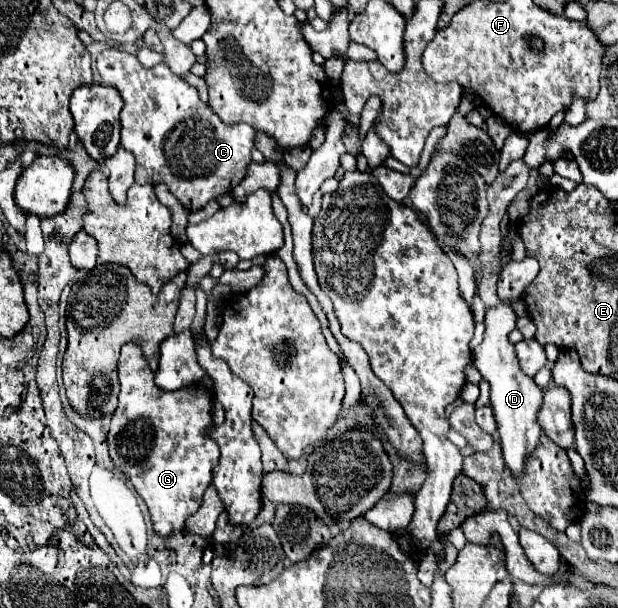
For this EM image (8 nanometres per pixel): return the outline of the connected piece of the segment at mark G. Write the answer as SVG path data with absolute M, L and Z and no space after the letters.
M127 343L121 349L119 381L121 381L119 405L115 409L115 415L111 417L111 431L107 437L109 455L113 463L129 475L133 487L147 503L155 533L167 537L173 531L181 531L185 525L185 519L201 507L203 493L211 483L211 471L215 463L219 461L217 443L209 435L205 435L207 429L213 427L213 419L211 419L213 391L205 389L203 385L189 385L177 391L159 389L155 385L155 375L147 365L147 359L141 347L135 343Z

